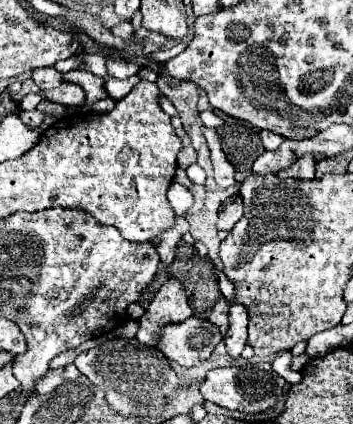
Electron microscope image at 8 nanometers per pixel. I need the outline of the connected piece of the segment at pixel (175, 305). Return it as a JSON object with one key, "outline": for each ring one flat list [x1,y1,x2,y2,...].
{"outline":[[168,280,150,302,146,314,138,320,140,330,136,334,136,340,144,346,156,348,162,326,184,322,184,318,190,318,190,316,192,316,192,310,180,282]]}

